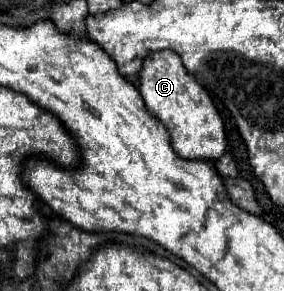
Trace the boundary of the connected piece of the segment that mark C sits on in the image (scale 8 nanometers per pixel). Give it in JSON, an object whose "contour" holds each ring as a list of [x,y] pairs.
{"contour":[[[158,51],[146,57],[140,71],[140,93],[150,113],[166,125],[172,137],[172,147],[180,157],[206,161],[222,157],[226,149],[226,133],[220,113],[214,107],[208,91],[184,69],[176,53]]]}

